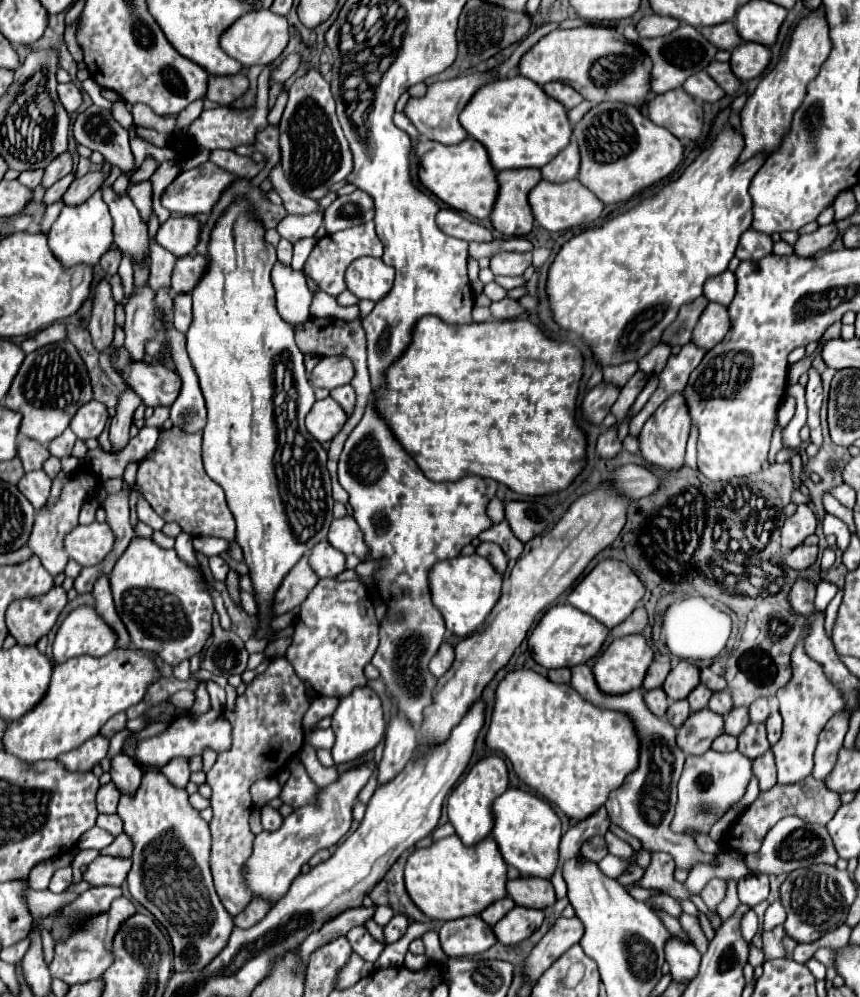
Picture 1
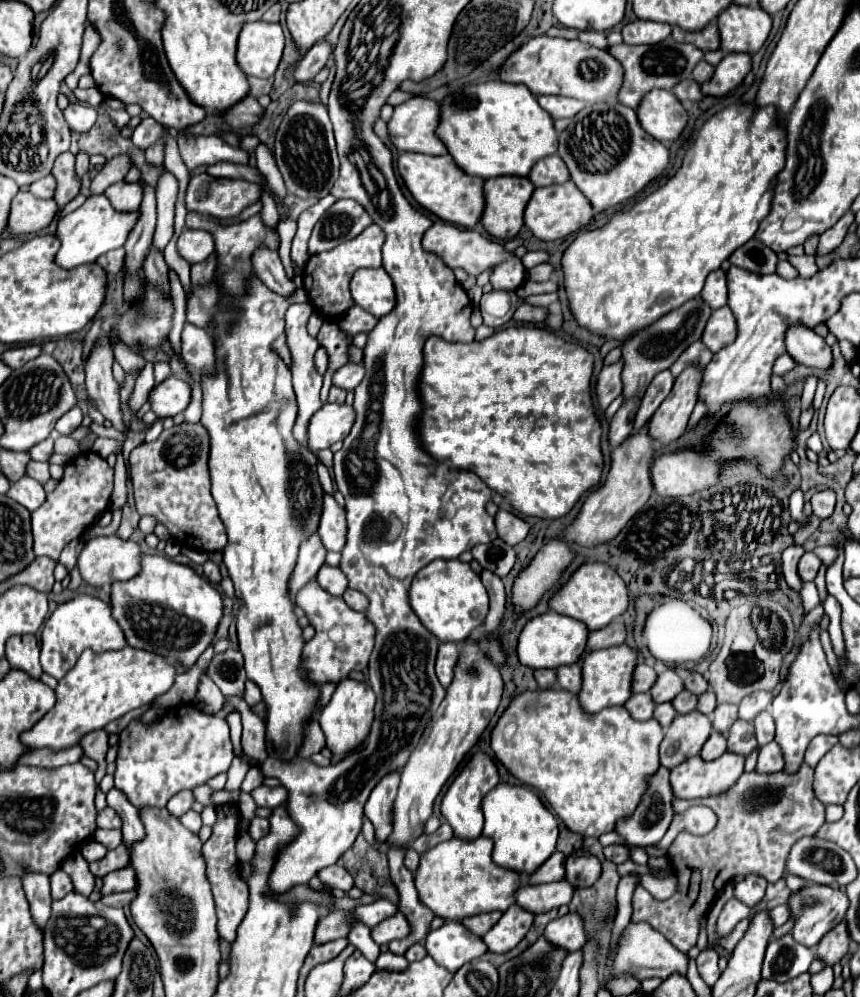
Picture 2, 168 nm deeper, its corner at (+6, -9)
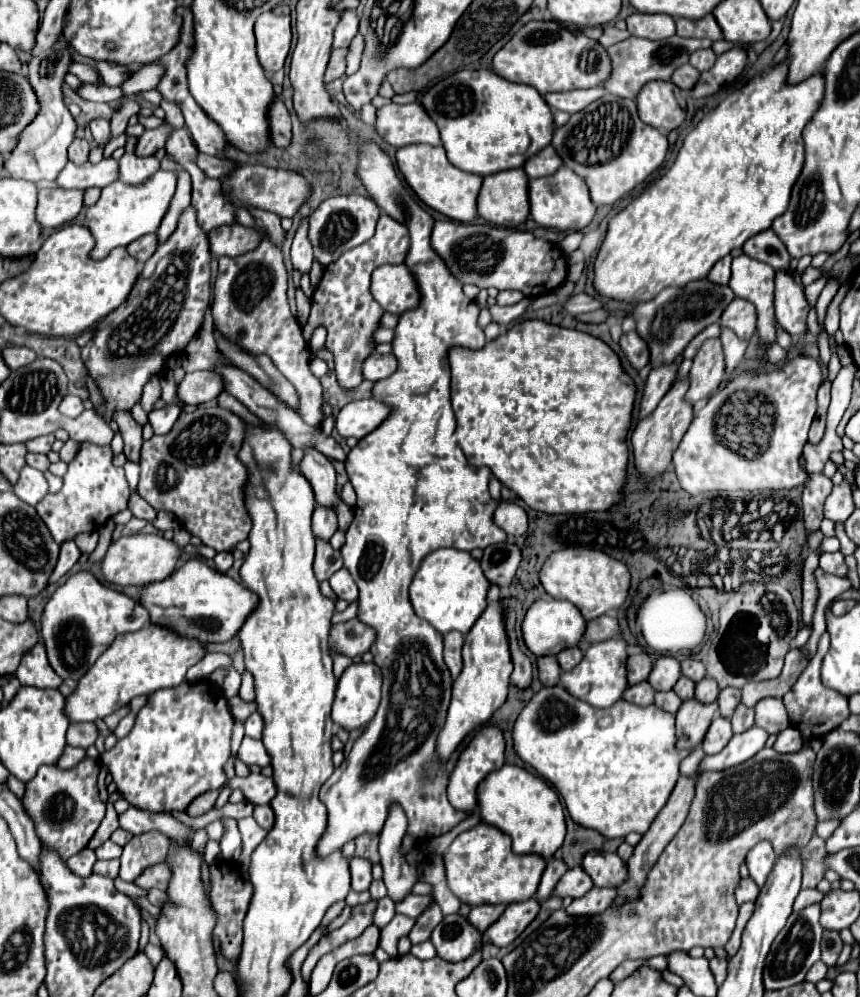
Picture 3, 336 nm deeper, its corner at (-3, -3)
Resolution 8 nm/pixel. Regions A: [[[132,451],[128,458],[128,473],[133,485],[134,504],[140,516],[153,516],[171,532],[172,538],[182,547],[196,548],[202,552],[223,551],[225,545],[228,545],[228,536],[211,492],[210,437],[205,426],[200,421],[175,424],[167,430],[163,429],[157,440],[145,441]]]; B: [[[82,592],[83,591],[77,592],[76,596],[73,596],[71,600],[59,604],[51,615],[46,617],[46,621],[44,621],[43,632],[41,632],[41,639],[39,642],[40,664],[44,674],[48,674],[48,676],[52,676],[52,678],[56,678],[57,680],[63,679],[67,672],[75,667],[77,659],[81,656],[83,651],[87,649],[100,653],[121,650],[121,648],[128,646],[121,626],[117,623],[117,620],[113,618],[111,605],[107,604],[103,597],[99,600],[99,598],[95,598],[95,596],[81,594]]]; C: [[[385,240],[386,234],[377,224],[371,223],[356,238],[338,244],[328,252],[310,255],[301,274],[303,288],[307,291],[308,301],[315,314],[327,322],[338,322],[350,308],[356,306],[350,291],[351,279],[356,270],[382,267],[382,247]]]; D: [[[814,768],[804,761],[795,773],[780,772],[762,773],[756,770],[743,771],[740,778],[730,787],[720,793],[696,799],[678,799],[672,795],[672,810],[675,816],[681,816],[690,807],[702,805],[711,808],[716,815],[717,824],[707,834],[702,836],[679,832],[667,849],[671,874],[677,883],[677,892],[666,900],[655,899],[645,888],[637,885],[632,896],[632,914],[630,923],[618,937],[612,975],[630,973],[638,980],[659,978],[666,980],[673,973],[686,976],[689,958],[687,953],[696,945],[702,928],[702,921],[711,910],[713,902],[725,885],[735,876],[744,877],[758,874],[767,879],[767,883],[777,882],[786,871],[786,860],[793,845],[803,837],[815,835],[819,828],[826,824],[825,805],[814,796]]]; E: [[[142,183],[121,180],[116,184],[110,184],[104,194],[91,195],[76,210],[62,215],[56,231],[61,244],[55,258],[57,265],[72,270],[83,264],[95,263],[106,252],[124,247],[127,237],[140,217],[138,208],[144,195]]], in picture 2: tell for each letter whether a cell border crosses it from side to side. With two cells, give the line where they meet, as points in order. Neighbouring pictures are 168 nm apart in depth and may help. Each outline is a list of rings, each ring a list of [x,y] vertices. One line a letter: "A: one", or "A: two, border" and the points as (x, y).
A: one
B: one
C: one
D: two, border (631, 922), (648, 923), (675, 947), (686, 954)
E: two, border (104, 195), (108, 197), (108, 200), (119, 211), (137, 209)

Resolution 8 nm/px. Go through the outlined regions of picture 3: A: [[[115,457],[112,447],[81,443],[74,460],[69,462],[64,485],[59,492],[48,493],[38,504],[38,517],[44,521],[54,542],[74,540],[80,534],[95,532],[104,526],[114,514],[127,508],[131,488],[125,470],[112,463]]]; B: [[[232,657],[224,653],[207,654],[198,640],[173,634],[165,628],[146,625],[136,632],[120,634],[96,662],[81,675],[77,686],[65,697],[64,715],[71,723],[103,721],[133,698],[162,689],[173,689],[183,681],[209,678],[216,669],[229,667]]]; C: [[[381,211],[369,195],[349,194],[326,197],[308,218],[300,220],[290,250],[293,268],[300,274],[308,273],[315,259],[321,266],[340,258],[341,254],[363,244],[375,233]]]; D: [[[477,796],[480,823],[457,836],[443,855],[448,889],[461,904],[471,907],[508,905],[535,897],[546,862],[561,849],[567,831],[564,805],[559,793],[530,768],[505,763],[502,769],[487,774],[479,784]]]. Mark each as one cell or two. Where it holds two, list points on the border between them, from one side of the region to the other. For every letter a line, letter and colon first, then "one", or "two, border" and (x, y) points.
A: one
B: two, border (206, 653), (186, 671), (185, 679)
C: two, border (309, 218), (307, 236), (312, 246), (312, 255), (315, 258)
D: two, border (481, 821), (501, 829), (510, 838), (510, 846), (515, 853), (536, 853), (546, 860)

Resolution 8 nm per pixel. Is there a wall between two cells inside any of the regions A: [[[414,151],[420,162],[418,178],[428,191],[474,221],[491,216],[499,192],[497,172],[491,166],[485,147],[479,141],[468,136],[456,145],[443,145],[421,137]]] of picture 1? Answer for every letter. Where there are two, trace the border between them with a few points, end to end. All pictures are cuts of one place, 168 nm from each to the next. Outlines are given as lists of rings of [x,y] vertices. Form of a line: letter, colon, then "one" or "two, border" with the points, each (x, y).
A: one

